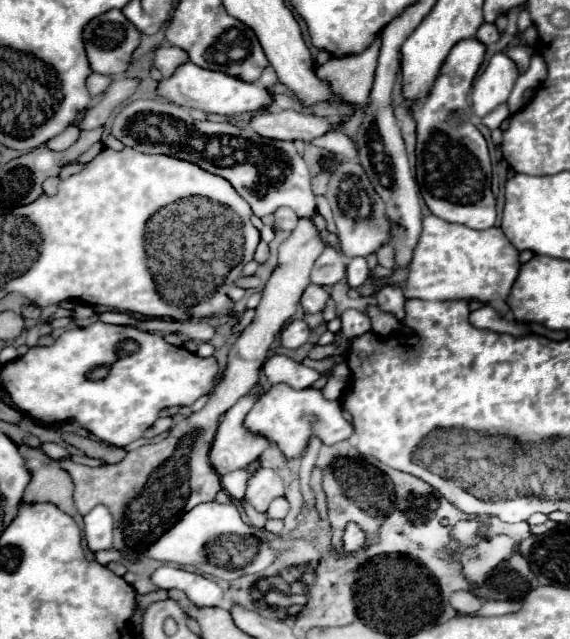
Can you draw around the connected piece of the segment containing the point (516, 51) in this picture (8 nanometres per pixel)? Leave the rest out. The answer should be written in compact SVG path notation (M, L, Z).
M511 47L511 49L507 49L505 53L507 53L507 57L509 59L513 59L515 61L515 65L517 65L517 69L519 69L519 73L525 73L527 71L527 67L529 67L529 57L531 57L531 47Z

